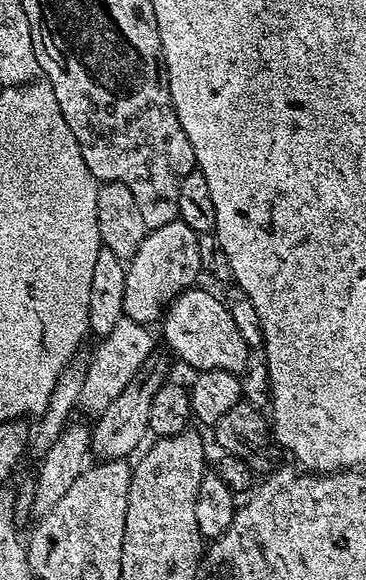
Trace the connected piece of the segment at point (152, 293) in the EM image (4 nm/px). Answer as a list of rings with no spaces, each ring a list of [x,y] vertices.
[[[179,220],[146,233],[143,244],[139,244],[139,252],[128,259],[125,268],[124,317],[142,324],[156,323],[164,315],[169,303],[184,290],[190,289],[197,277],[202,277],[197,235]]]

